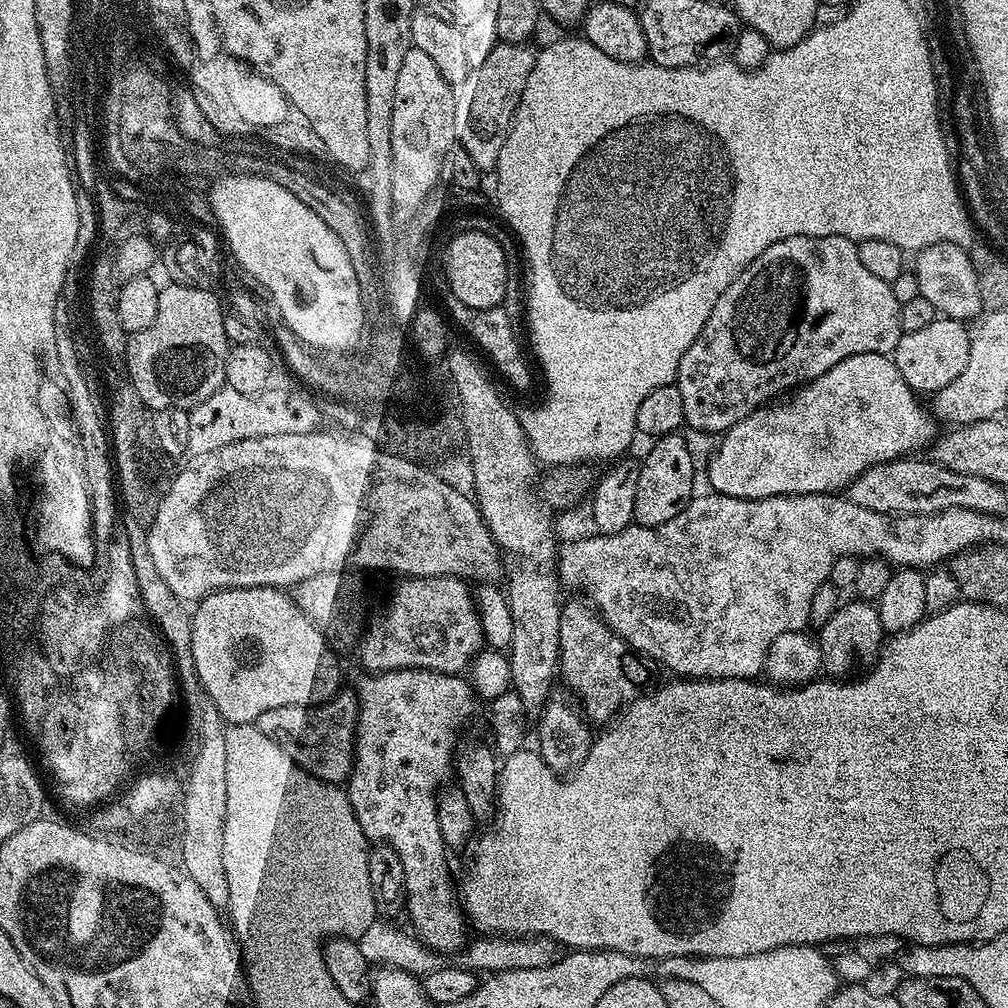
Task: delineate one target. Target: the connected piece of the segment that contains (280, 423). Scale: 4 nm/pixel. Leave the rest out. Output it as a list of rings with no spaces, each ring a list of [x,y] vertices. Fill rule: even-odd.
[[[225,386],[210,394],[206,402],[198,402],[198,406],[188,409],[190,442],[187,455],[210,454],[210,450],[218,450],[246,438],[262,438],[266,434],[310,434],[321,427],[322,408],[319,403],[316,405],[304,392],[276,387],[251,396]]]

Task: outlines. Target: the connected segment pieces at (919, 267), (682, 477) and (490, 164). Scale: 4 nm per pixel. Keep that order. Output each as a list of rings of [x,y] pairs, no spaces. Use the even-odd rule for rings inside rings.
[[[942,242],[926,246],[915,253],[914,260],[916,260],[915,291],[921,296],[931,298],[941,317],[969,322],[968,320],[975,321],[981,315],[984,299],[980,297],[978,274],[974,270],[969,253],[961,245]]]
[[[680,434],[661,436],[655,441],[656,444],[648,453],[644,460],[639,461],[640,473],[638,474],[638,490],[634,493],[634,521],[644,528],[657,528],[662,526],[662,522],[670,522],[691,502],[696,488],[696,464],[692,461],[692,452],[688,449],[688,444]]]
[[[499,42],[494,46],[490,54],[486,57],[486,62],[482,66],[471,69],[468,77],[462,81],[455,89],[456,101],[454,102],[454,134],[456,143],[470,154],[470,159],[474,166],[482,174],[493,171],[502,154],[502,146],[506,146],[508,131],[512,128],[512,119],[516,116],[516,111],[522,98],[522,90],[526,90],[526,78],[530,78],[530,70],[534,70],[536,52],[528,44],[505,44]]]

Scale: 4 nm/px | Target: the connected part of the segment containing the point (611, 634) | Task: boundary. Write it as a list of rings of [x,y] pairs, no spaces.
[[[580,600],[567,601],[560,609],[558,672],[564,675],[567,691],[574,694],[583,715],[593,725],[604,726],[645,687],[650,664],[616,634],[591,603]]]

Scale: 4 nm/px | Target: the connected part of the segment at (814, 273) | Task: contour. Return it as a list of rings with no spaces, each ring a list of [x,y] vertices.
[[[791,236],[774,242],[774,246],[758,254],[758,258],[754,258],[754,262],[750,262],[750,266],[742,270],[742,274],[738,274],[738,278],[732,281],[732,285],[724,291],[722,298],[714,302],[714,310],[710,310],[710,318],[706,318],[706,326],[702,326],[698,338],[694,338],[690,350],[682,354],[674,383],[682,394],[685,410],[684,424],[688,428],[689,426],[697,428],[700,432],[723,434],[746,419],[754,410],[775,401],[777,397],[789,390],[795,390],[802,384],[809,384],[812,380],[818,379],[822,374],[826,374],[826,370],[830,370],[830,366],[838,366],[838,362],[854,354],[882,354],[887,357],[895,353],[902,335],[900,330],[902,300],[901,297],[896,297],[896,290],[893,285],[882,282],[882,278],[870,274],[870,270],[866,270],[866,266],[862,266],[862,261],[858,258],[856,244],[841,236]]]

